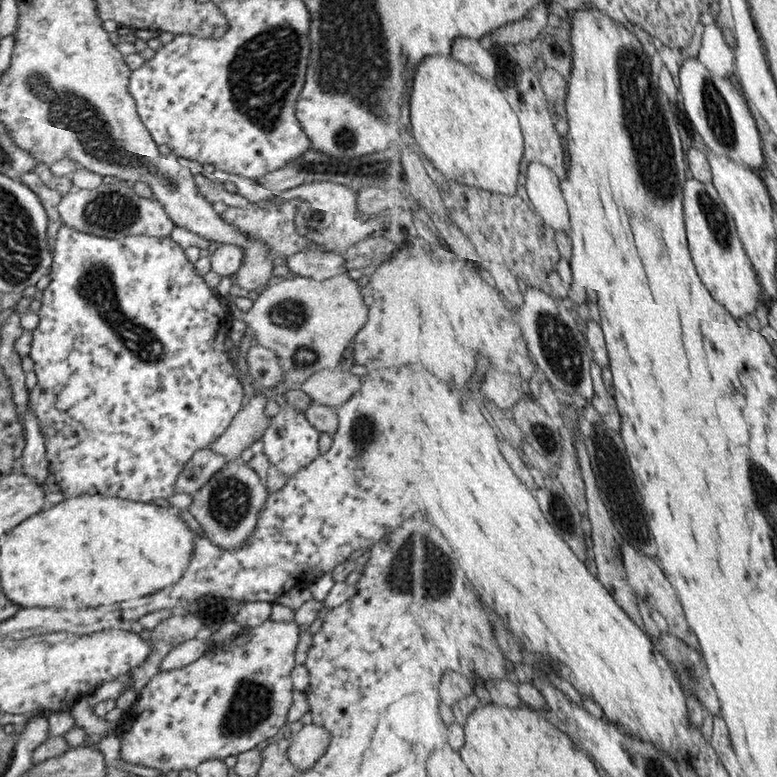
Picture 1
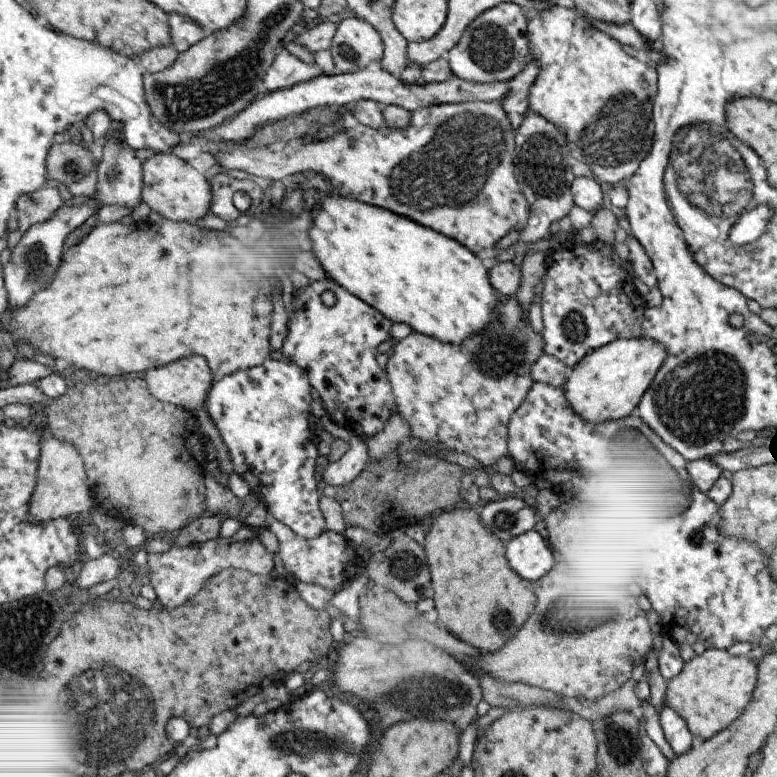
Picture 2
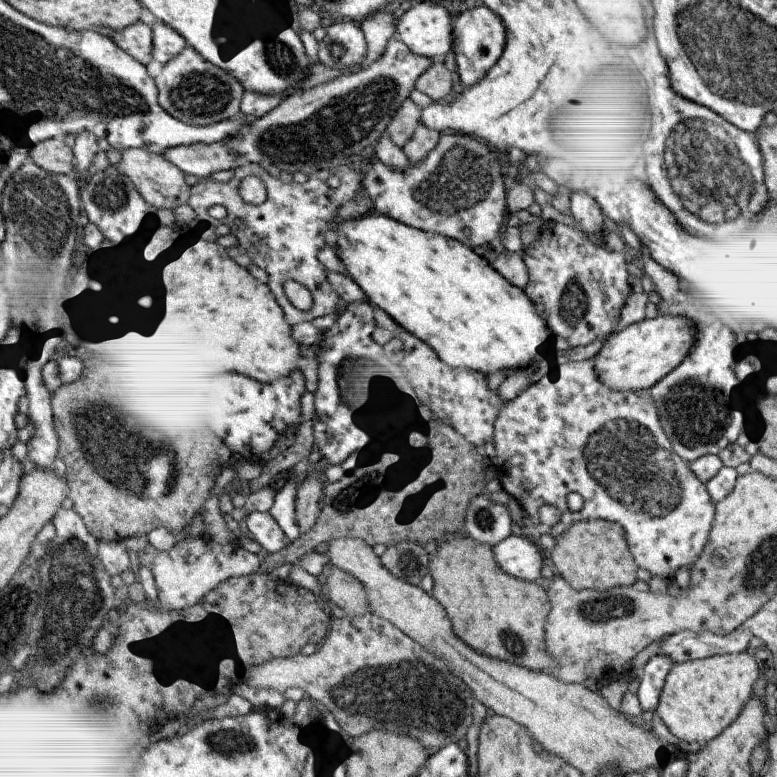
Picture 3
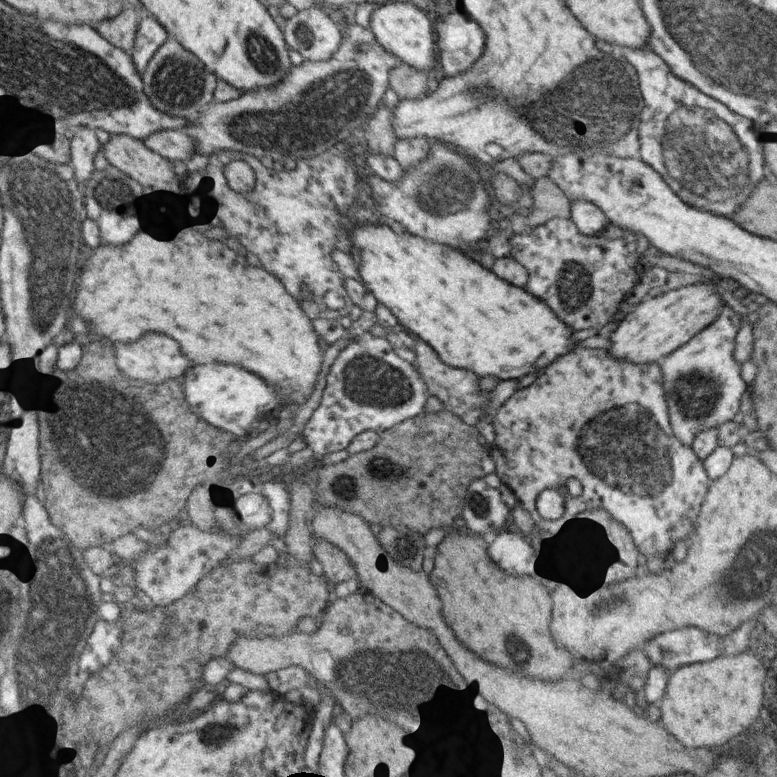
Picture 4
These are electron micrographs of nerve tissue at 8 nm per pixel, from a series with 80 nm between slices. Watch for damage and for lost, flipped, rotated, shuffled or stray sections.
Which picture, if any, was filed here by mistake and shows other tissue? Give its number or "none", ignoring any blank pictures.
1

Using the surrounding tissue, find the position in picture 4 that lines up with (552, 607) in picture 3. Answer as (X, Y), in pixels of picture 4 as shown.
(554, 603)

